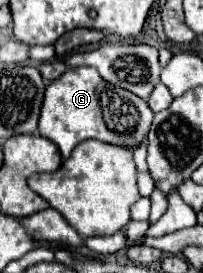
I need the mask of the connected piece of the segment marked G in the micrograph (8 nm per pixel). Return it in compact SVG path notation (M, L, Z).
M68 68L56 82L46 86L42 112L38 120L38 132L58 144L64 158L70 156L72 148L84 140L100 140L112 142L118 146L134 148L138 146L150 128L154 114L148 108L146 100L136 94L112 86L104 78L100 78L94 68Z

